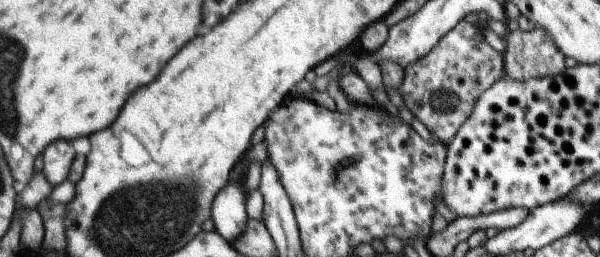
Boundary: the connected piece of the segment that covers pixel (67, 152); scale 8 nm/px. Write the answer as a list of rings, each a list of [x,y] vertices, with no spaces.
[[[54,141],[54,145],[48,145],[46,153],[43,154],[43,176],[55,188],[64,183],[70,174],[74,162],[72,141]]]

